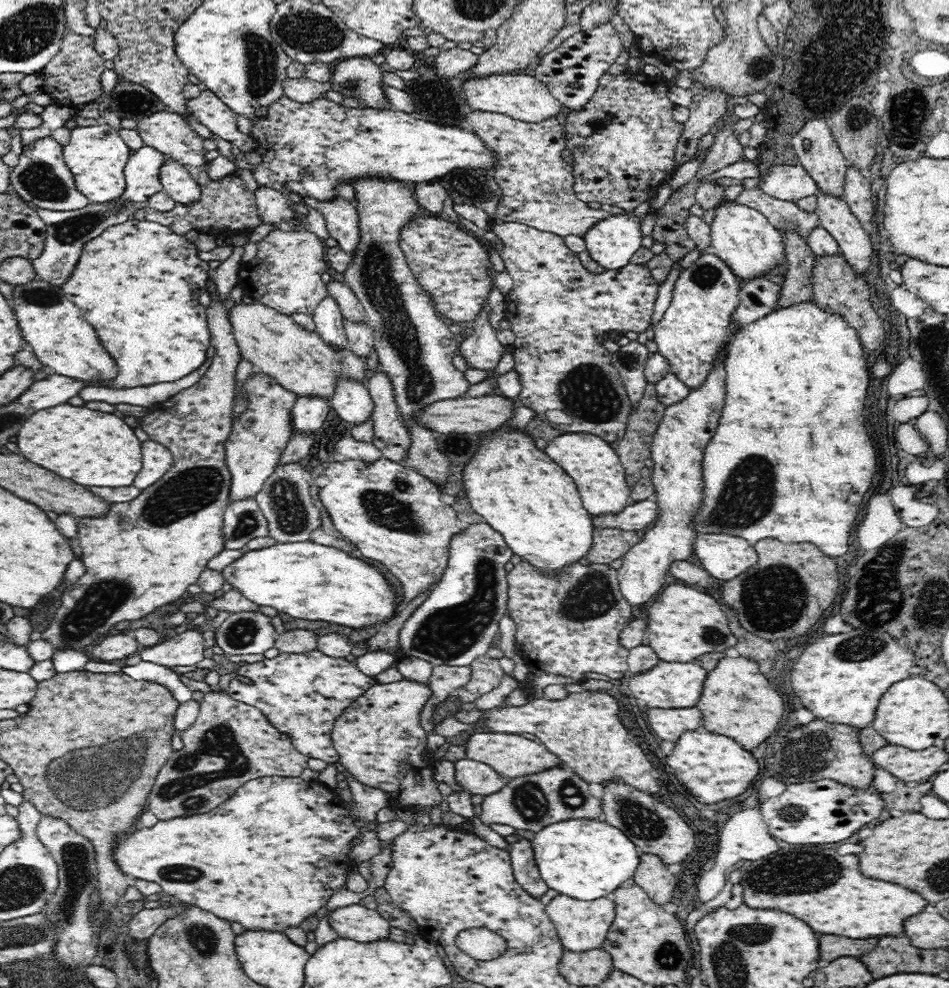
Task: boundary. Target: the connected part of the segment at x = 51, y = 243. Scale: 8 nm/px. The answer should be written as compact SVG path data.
M120 199L110 200L108 202L89 203L85 207L69 211L52 211L43 208L37 208L39 217L46 223L46 238L42 254L31 261L35 274L40 276L41 280L46 281L52 286L61 287L72 270L76 268L80 258L84 242L92 240L92 236L98 236L104 232L105 228L122 224L128 219L132 219L134 212L142 206L130 200L123 203Z

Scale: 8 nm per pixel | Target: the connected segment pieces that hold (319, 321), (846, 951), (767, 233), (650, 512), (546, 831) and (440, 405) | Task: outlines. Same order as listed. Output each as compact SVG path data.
M326 295L312 315L316 325L315 332L324 339L324 342L328 342L337 350L347 348L344 315L340 312L340 307L332 295Z
M820 936L820 958L822 960L836 960L840 956L854 956L860 958L862 954L876 948L878 938L866 938L866 940L852 940L844 936Z
M728 200L728 204L714 208L713 216L714 221L710 224L711 250L732 268L738 280L752 279L752 276L763 275L772 268L784 267L786 256L781 232L767 220L764 213Z
M654 499L630 502L621 511L592 515L594 528L618 528L620 530L636 531L647 529L656 522L659 516Z
M572 817L554 821L541 828L531 843L546 885L577 900L611 897L616 888L633 878L639 865L636 843L628 839L622 829L597 818Z
M480 396L480 398L452 398L428 404L418 416L416 423L436 435L442 434L470 434L484 432L484 428L500 428L510 418L514 419L513 403L502 396Z

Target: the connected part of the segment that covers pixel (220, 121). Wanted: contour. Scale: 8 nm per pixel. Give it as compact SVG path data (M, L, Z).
M204 88L200 96L188 100L186 107L188 113L209 128L215 137L227 140L234 148L240 148L244 153L256 148L251 136L236 127L237 114L214 92Z

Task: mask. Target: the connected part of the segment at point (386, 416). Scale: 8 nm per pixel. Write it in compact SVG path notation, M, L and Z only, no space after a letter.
M380 371L369 373L366 380L366 387L370 391L370 397L374 400L373 418L374 418L374 437L372 443L380 449L383 457L396 463L404 461L407 458L408 447L412 445L409 431L404 426L401 417L397 415L397 403L393 394L391 380Z

